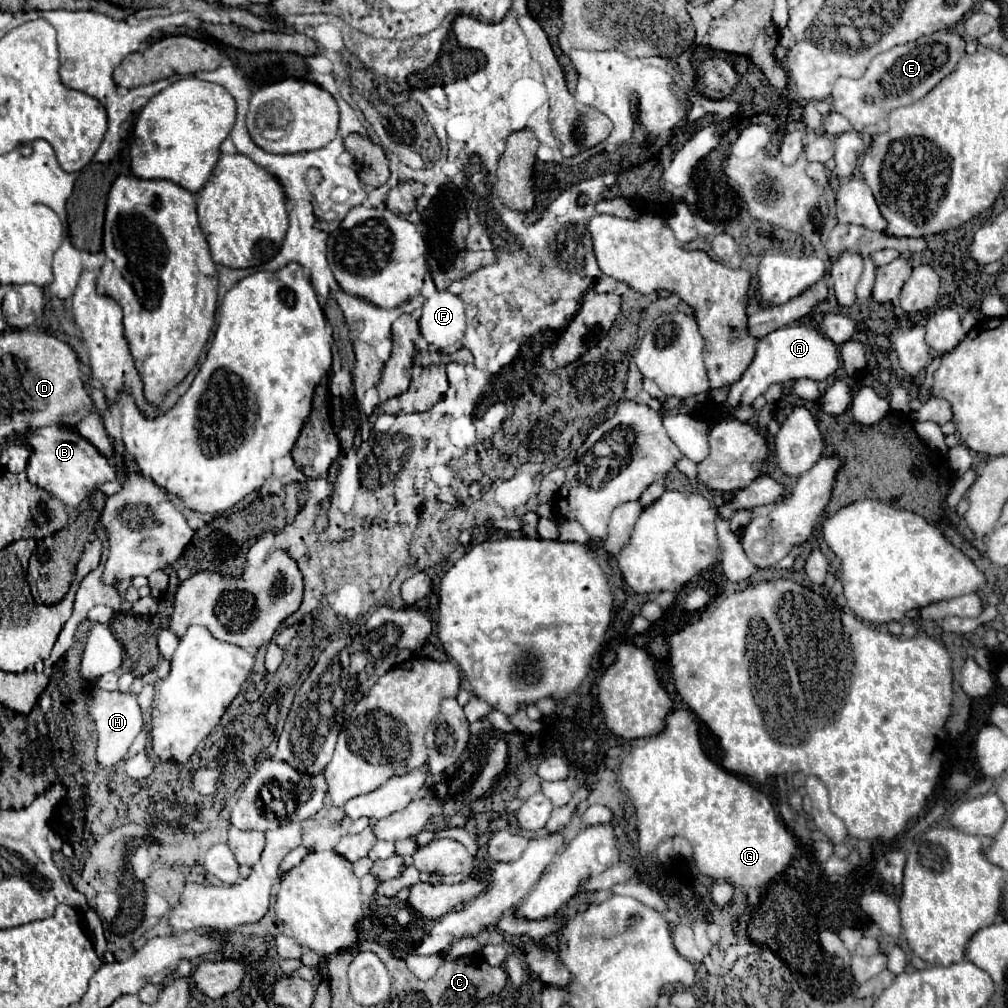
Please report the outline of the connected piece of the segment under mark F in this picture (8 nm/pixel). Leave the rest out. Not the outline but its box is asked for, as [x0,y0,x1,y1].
[410,291,465,349]

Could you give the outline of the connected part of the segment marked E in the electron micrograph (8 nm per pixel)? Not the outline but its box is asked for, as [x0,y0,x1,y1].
[833,31,965,135]

